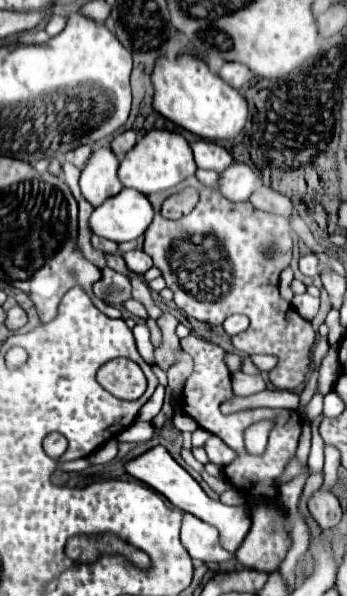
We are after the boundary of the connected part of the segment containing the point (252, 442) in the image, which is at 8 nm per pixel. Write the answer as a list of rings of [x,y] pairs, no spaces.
[[[260,421],[246,429],[246,451],[252,455],[262,455],[268,447],[268,431],[272,427],[272,421]]]

